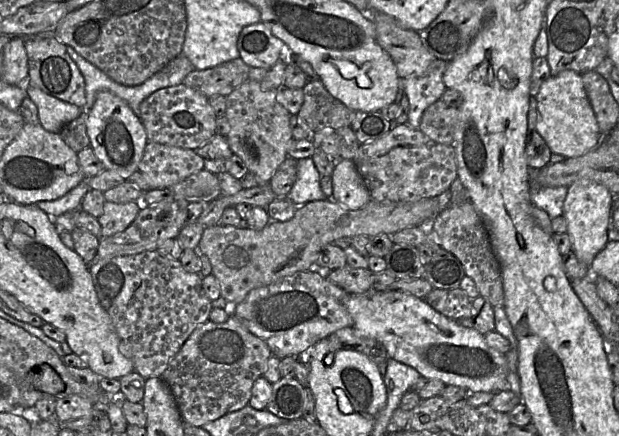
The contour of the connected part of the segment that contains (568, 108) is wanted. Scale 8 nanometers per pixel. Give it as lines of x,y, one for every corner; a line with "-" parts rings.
564,70
550,76
541,85
536,101
536,128
553,153
567,158
578,157
593,150
602,141
602,133
580,73

